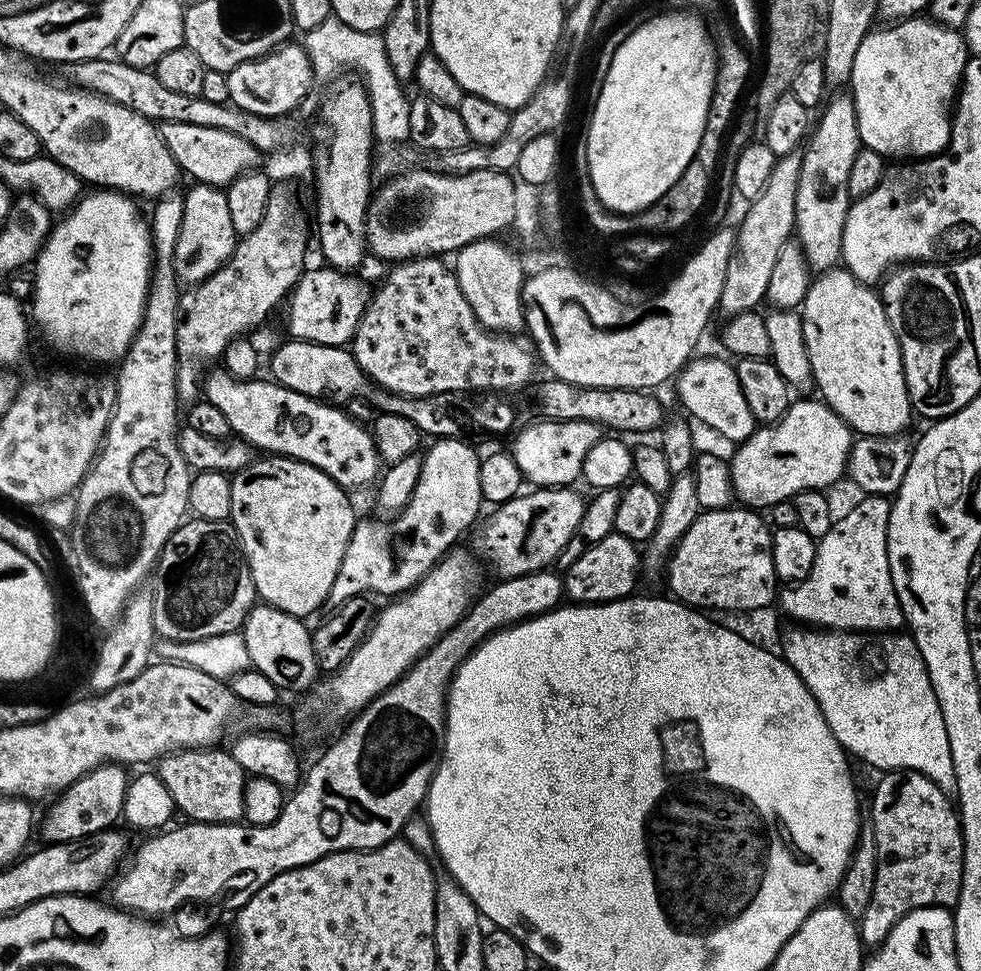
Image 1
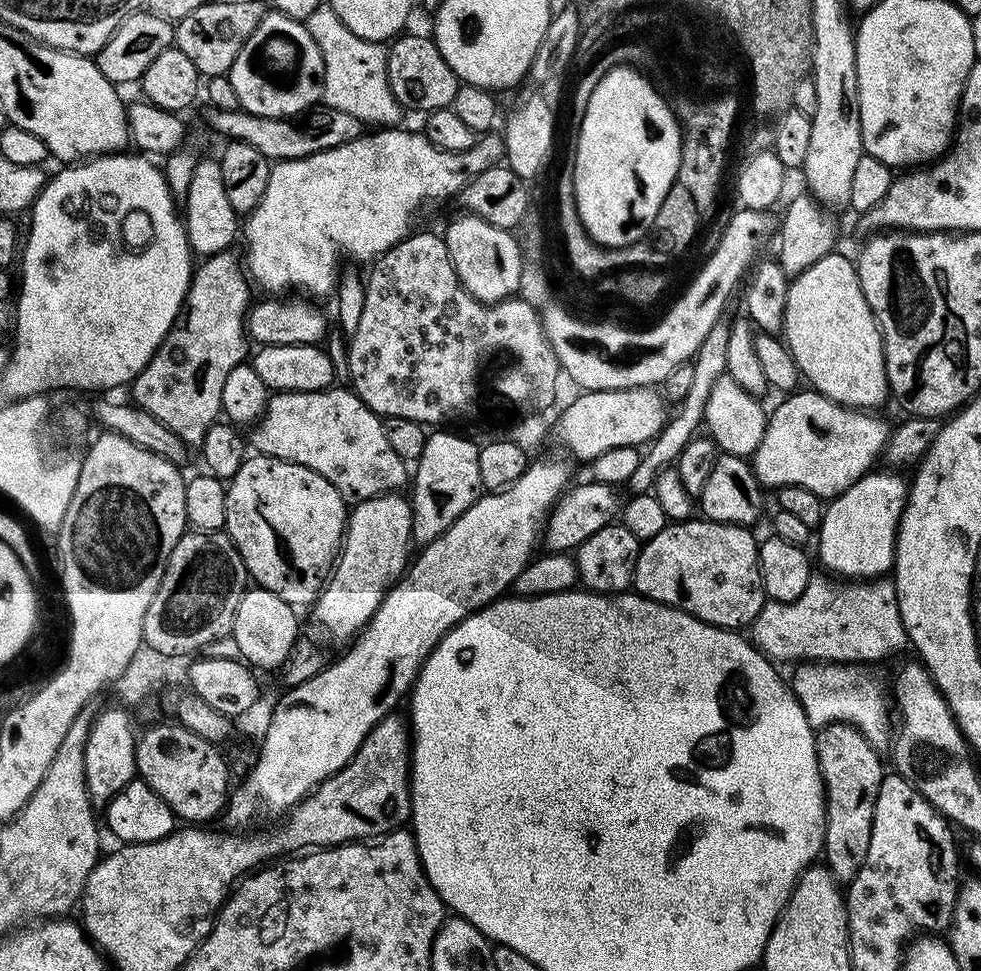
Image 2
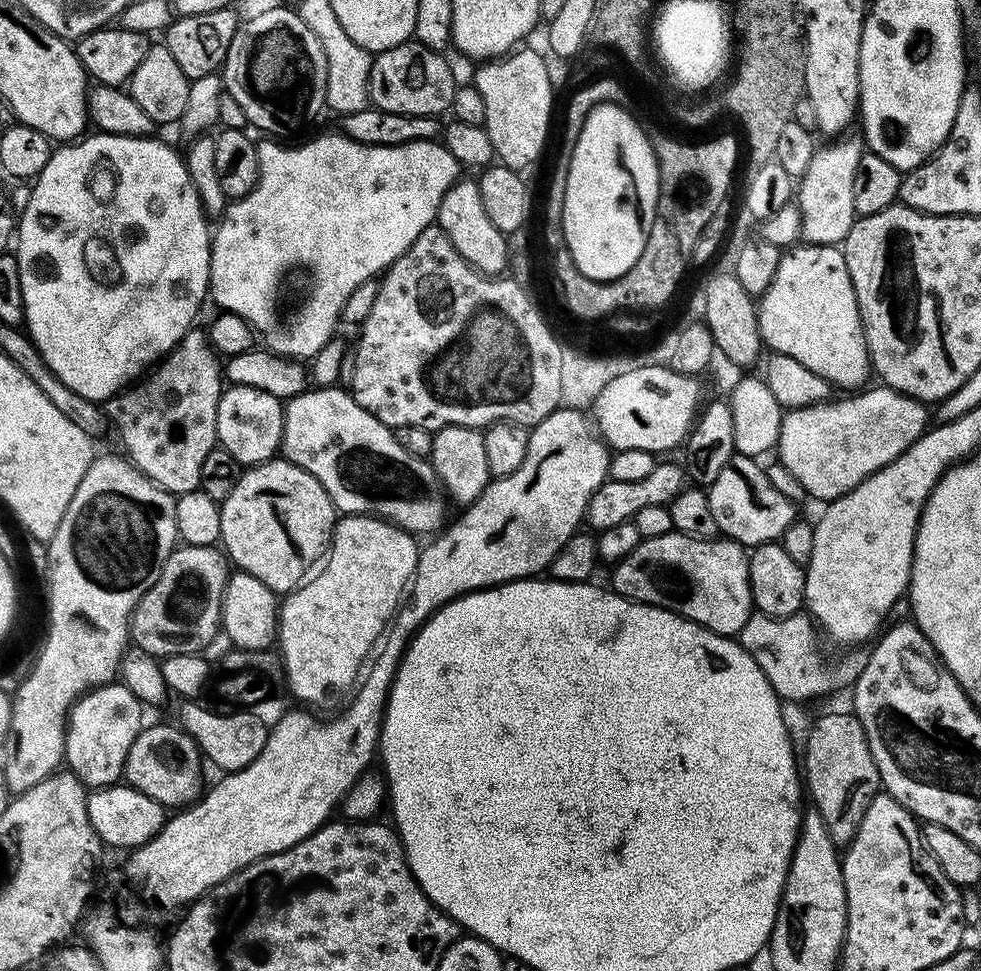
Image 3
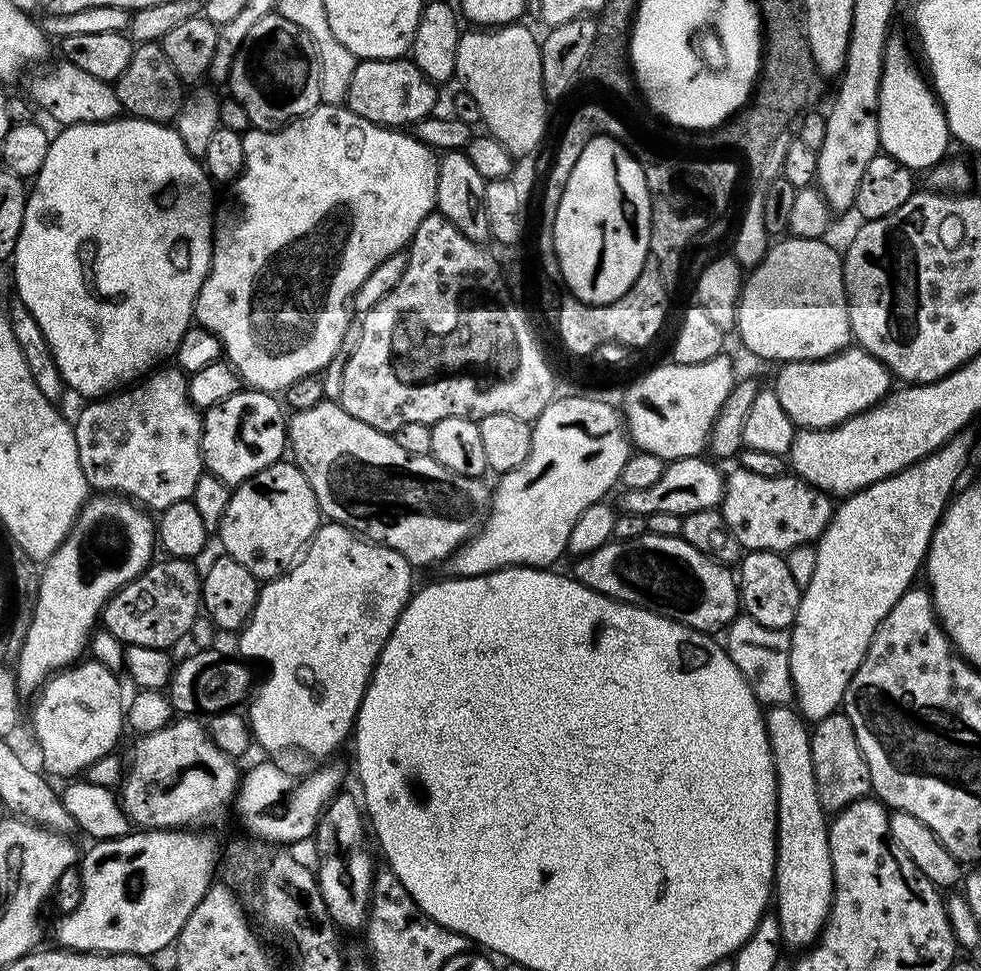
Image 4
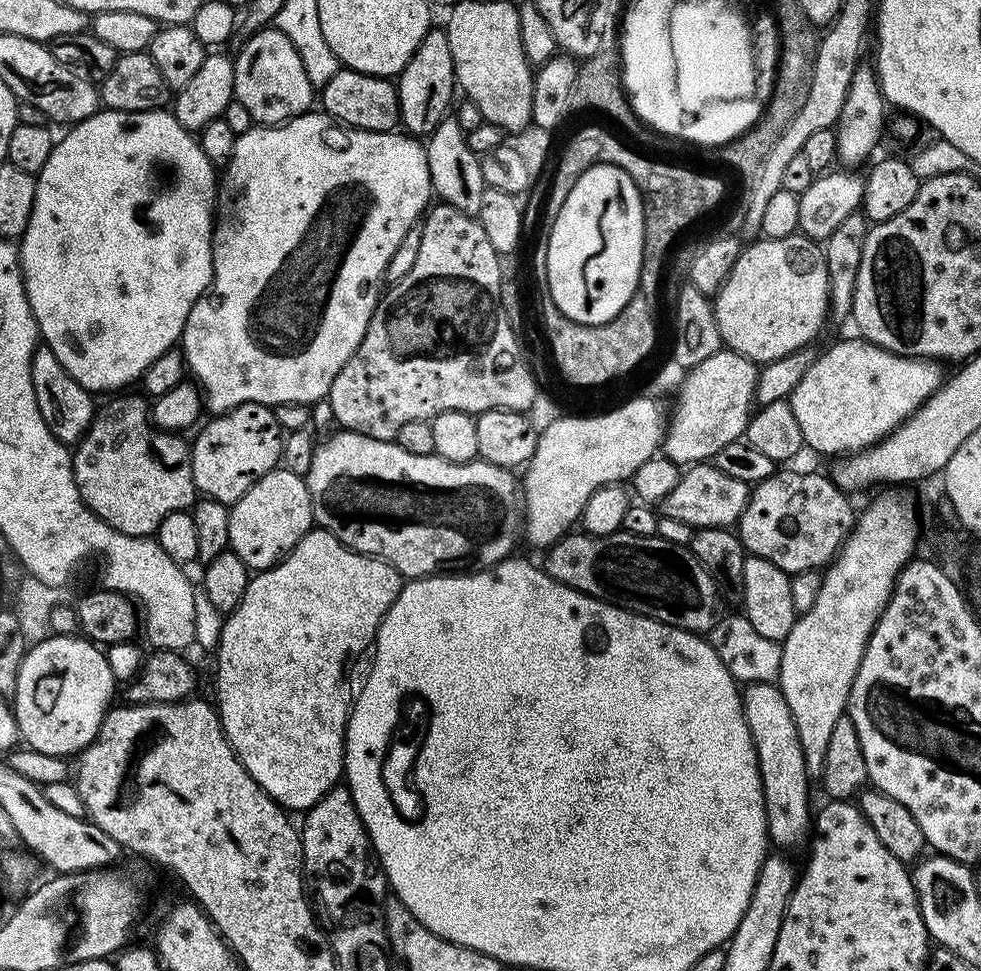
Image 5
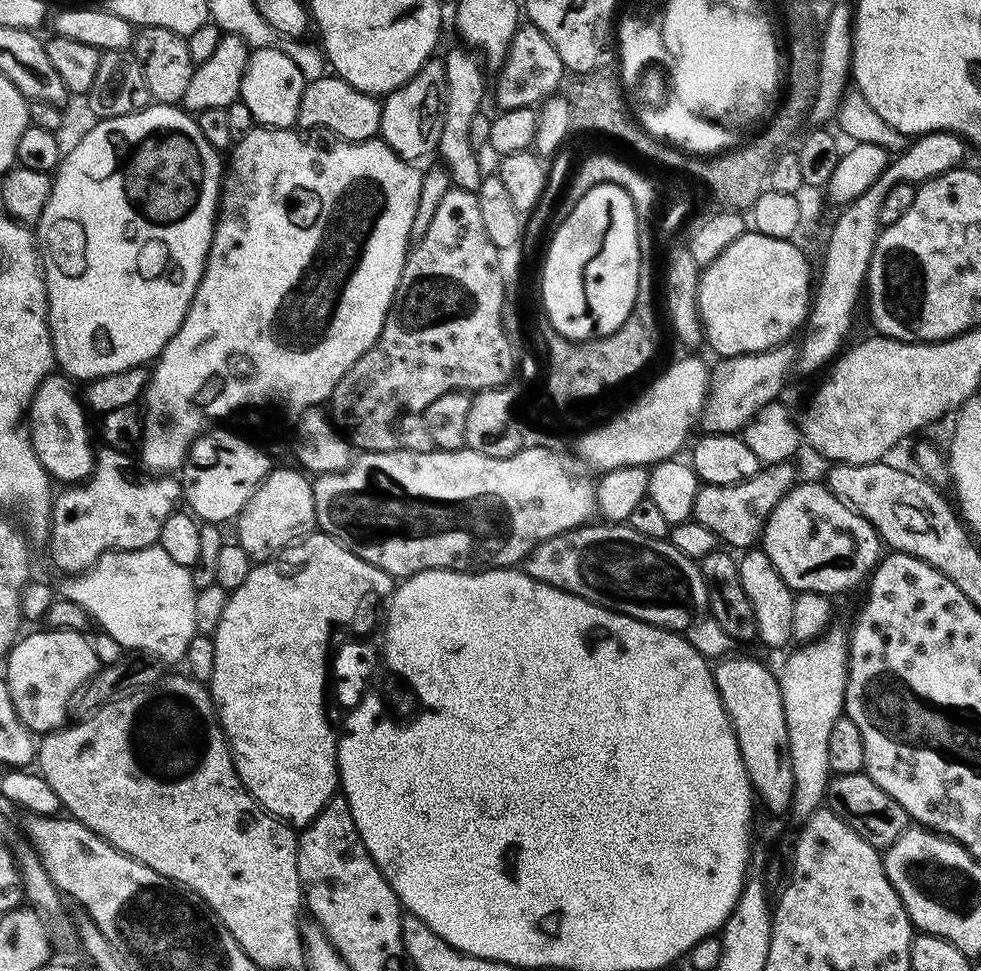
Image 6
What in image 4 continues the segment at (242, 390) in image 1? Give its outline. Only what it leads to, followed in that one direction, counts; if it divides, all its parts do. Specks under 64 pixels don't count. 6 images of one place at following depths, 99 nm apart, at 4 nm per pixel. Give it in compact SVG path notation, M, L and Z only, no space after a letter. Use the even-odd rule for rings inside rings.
M326 398L322 402L318 402L318 406L310 406L301 412L292 412L286 424L286 440L290 445L290 456L292 452L293 457L291 456L291 459L310 482L310 486L318 498L318 506L321 513L331 523L344 524L347 528L351 528L356 535L364 537L365 540L370 540L374 544L381 544L390 550L398 550L408 559L408 563L417 569L424 568L427 564L436 564L439 560L440 563L447 561L453 552L456 552L463 544L468 543L476 535L490 511L490 488L489 485L487 488L483 484L485 482L483 479L447 472L431 456L411 456L406 454L406 450L402 450L402 446L398 446L395 435L383 432L382 430L374 430L374 426L366 426L366 422L358 422L358 418L346 414L344 407L335 399Z

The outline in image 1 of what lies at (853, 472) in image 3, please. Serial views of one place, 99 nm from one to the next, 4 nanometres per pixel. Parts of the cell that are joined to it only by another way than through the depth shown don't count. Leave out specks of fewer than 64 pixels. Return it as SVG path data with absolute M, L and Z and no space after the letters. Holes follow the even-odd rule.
M823 399L800 400L789 403L788 412L774 424L757 427L739 445L740 448L730 456L732 470L732 491L740 496L745 505L756 510L768 510L783 500L792 500L799 492L808 489L828 490L839 476L845 475L848 467L848 455L852 449L854 433L848 423L824 403Z

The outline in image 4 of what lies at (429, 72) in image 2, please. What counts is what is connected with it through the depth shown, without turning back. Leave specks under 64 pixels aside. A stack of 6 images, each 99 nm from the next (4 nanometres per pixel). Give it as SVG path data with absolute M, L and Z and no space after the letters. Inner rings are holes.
M410 58L362 60L357 63L350 80L346 107L354 114L386 128L415 126L419 120L433 115L436 90L437 85L425 77Z

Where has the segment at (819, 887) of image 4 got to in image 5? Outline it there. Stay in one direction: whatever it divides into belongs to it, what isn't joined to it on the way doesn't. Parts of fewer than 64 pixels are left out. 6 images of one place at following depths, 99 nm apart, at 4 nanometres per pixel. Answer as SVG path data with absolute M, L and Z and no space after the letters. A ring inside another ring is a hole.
M775 683L747 685L742 699L746 726L752 735L760 767L768 834L777 849L792 850L788 848L809 839L814 824L814 804L812 808L808 801L810 775L798 738L798 726L794 726L794 714L790 714L790 706L786 706L786 698Z

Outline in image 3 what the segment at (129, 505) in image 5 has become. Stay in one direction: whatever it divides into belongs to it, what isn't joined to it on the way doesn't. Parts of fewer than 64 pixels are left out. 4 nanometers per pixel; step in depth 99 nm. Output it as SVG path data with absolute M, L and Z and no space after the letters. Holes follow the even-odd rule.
M196 331L187 332L176 343L176 347L143 379L125 388L106 404L106 413L111 427L114 432L116 428L116 436L124 447L123 455L131 460L133 466L142 474L146 474L158 486L173 494L194 492L199 489L202 462L206 462L206 458L218 444L216 427L218 426L218 402L222 391L222 360L207 335L203 331Z

